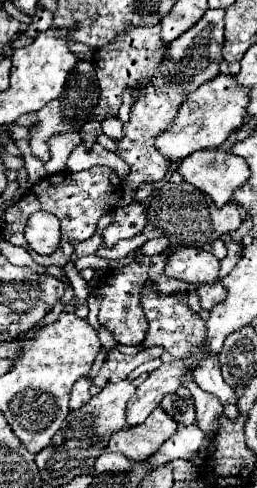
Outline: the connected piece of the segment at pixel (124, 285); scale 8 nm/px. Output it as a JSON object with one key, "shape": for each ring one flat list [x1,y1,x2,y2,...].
{"shape":[[136,253,134,259,128,265,108,269,100,275,98,291,102,295,102,303,100,303,98,319,116,337,118,343,122,343,122,345,140,345,144,341,146,331,148,331,148,319,144,317,140,297,142,297,144,285,148,285,148,283,154,285,156,293,188,293,188,291,196,289,202,309,212,309,214,303,220,303,224,299,224,287,220,282,198,287,198,285,190,285,190,283,178,281,178,279,166,277,166,273,164,273,166,261,168,261,166,253,158,253,158,255]]}

